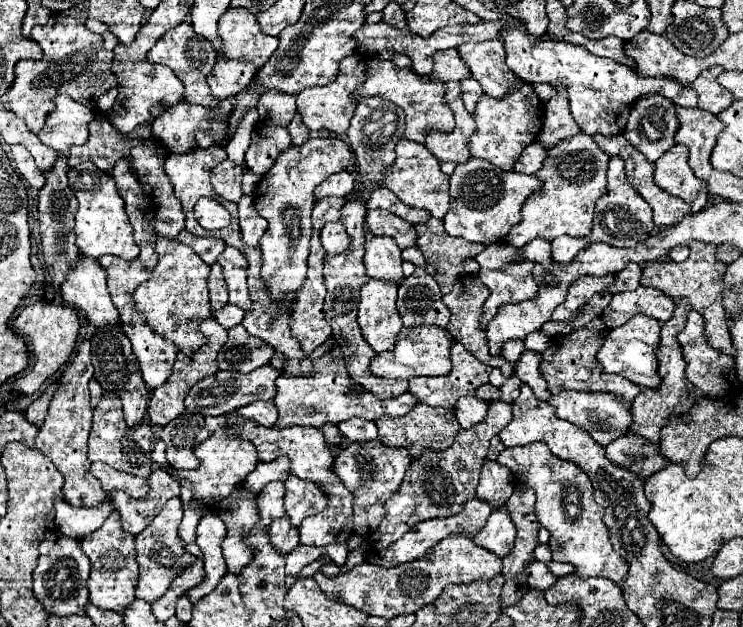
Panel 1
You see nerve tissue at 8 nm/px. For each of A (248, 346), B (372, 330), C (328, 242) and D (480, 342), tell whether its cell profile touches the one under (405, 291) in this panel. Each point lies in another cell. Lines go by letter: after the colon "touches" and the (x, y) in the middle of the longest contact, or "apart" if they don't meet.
A: apart
B: touches (398, 309)
C: apart
D: touches (447, 309)

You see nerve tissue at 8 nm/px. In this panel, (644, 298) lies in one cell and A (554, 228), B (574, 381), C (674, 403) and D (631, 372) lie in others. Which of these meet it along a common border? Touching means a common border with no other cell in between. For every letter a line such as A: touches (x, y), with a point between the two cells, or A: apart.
A: apart
B: touches (604, 323)
C: touches (672, 314)
D: touches (637, 314)

